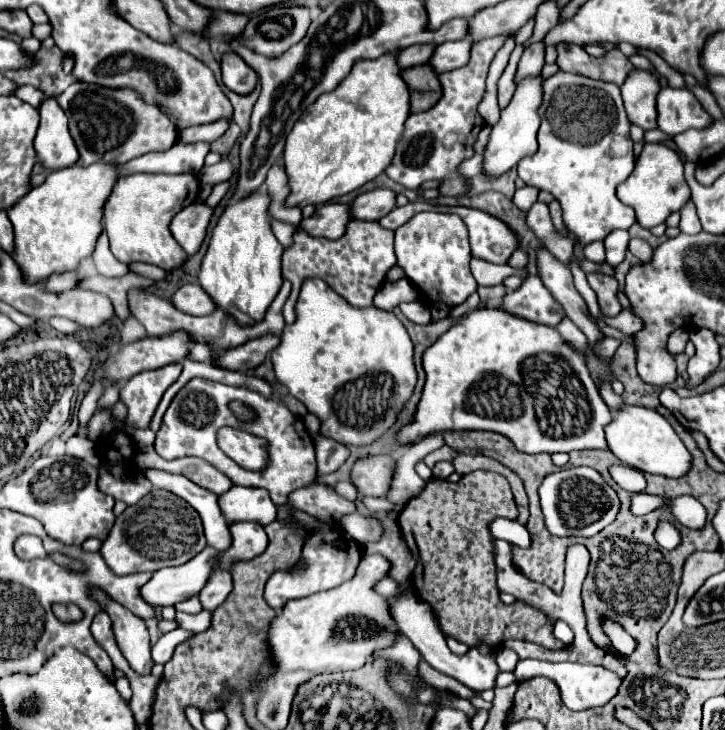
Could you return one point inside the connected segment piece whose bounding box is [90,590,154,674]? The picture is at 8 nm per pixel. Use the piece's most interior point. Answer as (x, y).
(131, 634)

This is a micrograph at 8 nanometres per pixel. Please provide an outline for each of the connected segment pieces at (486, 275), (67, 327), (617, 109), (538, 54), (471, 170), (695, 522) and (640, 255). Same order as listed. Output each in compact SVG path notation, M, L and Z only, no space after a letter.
M472 258L470 266L472 266L472 274L474 274L474 278L476 278L476 282L478 282L480 286L496 286L496 284L500 284L506 276L512 276L512 274L516 274L516 276L520 276L520 278L526 278L526 276L528 276L526 268L516 270L516 268L510 268L510 266L498 266L498 264L486 262L486 260L482 260L482 258Z
M52 318L50 324L52 324L56 330L60 330L60 332L68 332L68 334L70 334L70 332L78 332L78 330L82 330L80 324L74 324L74 322L64 320L64 318Z
M558 72L544 82L544 104L540 106L540 118L540 148L536 154L520 160L518 176L528 186L554 194L554 198L560 202L564 226L578 238L578 244L574 246L576 260L570 262L570 270L574 274L578 292L590 308L590 314L612 328L626 334L636 334L642 320L638 320L628 308L614 318L604 316L596 298L592 296L592 288L586 282L586 272L580 268L586 244L604 240L612 230L628 230L636 222L634 210L616 198L616 186L634 170L630 122L622 106L620 88L616 84L604 84L586 76Z
M536 42L536 44L530 44L522 58L520 58L520 64L518 64L518 70L516 70L516 78L514 82L520 82L524 76L536 76L542 72L542 66L544 66L544 50L546 50L546 44L544 42Z
M476 154L470 160L464 160L460 164L460 174L464 178L468 178L468 180L478 176L478 174L482 174L482 170L484 170L484 160L482 160L482 156L476 156Z
M680 496L680 498L674 498L674 500L668 500L668 504L672 508L674 518L678 518L682 526L694 528L694 530L704 528L704 524L706 524L706 510L696 498Z
M630 240L628 250L630 250L640 262L650 260L650 258L652 258L652 252L654 252L654 248L652 248L648 242L644 242L644 240Z

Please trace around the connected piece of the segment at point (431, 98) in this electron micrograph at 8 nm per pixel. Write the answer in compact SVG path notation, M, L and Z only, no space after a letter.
M430 64L406 68L402 72L402 78L406 80L412 92L412 112L424 112L440 100L442 96L440 78L438 78L438 72Z

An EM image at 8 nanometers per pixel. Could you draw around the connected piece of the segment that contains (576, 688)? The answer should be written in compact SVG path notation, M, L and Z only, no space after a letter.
M520 660L514 668L514 676L518 682L534 678L534 676L544 676L550 678L558 688L562 702L570 710L588 710L596 706L604 706L610 698L616 696L622 678L616 676L614 672L606 670L604 666L592 666L592 664L574 664L574 662L562 662L562 664L552 664L544 660Z

